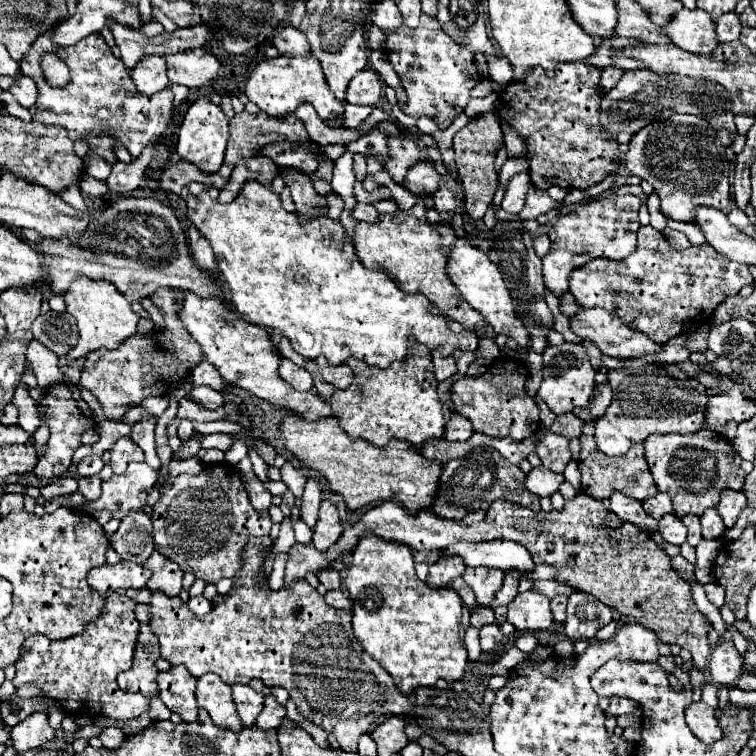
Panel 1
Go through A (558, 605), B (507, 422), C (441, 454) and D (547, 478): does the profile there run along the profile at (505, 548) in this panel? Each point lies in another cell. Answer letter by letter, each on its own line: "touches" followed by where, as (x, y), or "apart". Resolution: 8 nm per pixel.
A: apart
B: apart
C: apart
D: apart

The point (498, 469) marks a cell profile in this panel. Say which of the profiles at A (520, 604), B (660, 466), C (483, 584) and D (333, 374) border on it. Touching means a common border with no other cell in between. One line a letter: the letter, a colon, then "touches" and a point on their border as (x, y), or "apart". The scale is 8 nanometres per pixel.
A: apart
B: apart
C: apart
D: apart

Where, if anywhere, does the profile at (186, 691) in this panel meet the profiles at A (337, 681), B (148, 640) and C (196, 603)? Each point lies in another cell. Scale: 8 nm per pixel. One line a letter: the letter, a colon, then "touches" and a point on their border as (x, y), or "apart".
A: touches (186, 669)
B: touches (157, 683)
C: apart

